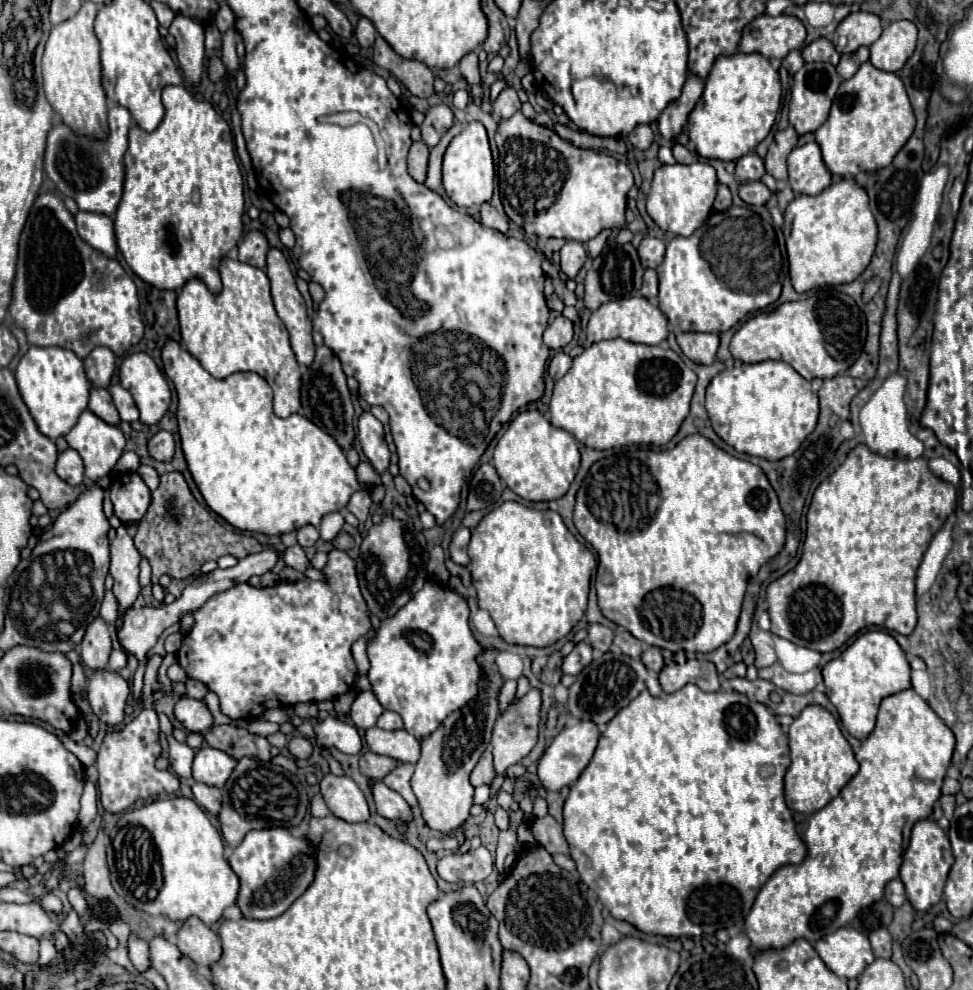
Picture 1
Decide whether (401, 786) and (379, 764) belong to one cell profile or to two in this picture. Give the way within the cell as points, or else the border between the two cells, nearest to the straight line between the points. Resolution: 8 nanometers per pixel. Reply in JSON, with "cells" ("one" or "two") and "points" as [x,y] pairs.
{"cells":"two","points":[[381,780],[383,777],[385,777],[385,775],[387,775],[387,773],[389,773],[389,771],[392,771],[398,765],[398,763]]}

